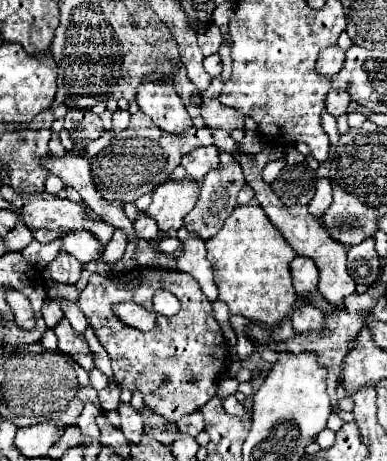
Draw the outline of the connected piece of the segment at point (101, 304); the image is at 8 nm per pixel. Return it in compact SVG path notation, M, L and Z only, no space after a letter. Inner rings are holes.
M136 267L130 273L106 277L92 275L76 303L88 319L88 325L94 329L100 345L112 359L116 383L130 391L138 389L144 395L144 403L166 421L178 423L180 417L200 409L216 395L216 383L228 371L232 357L228 357L230 349L220 325L212 317L212 303L206 299L192 275L158 267ZM156 289L168 289L182 299L182 307L174 317L158 315L156 327L148 333L116 321L116 315L112 313L114 303L136 301L138 305L152 309Z

